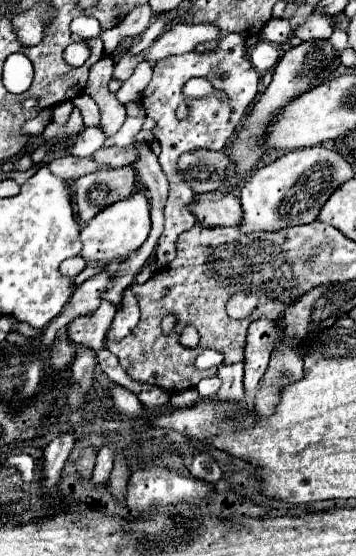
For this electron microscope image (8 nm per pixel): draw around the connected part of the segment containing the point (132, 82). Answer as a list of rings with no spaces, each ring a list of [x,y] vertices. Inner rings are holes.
[[[147,61],[139,63],[135,73],[123,83],[123,87],[115,93],[115,97],[121,101],[121,103],[129,103],[129,101],[139,101],[141,99],[141,93],[143,89],[147,87],[151,79],[151,67]]]

